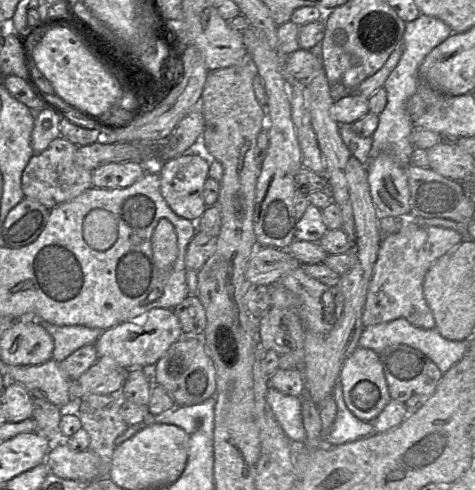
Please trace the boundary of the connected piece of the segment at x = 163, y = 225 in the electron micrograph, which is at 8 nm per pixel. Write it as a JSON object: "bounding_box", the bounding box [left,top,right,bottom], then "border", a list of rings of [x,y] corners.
{"bounding_box":[151,219,178,272],"border":[[[160,219],[151,237],[155,266],[160,271],[171,272],[178,254],[177,234],[167,219]]]}

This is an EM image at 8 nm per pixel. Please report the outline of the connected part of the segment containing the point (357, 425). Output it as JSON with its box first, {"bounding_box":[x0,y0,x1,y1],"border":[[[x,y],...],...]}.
{"bounding_box":[321,381,375,446],"border":[[[339,381],[334,386],[332,397],[336,403],[336,418],[330,432],[323,438],[321,446],[341,445],[375,433],[372,422],[358,419],[348,409]]]}

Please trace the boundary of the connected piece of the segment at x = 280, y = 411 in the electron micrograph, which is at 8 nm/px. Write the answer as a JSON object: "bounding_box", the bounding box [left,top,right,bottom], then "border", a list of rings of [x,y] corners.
{"bounding_box":[267,388,306,442],"border":[[[268,388],[267,403],[282,430],[292,442],[304,442],[306,431],[302,420],[302,397],[285,395]]]}

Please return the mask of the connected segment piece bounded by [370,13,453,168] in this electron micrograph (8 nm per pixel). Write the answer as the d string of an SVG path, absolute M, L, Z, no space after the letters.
M422 13L417 19L406 23L402 36L403 54L383 86L387 91L387 103L379 114L378 126L372 135L373 144L370 150L370 159L380 153L386 153L392 156L399 166L406 168L410 165L411 153L414 150L411 143L414 124L407 111L407 101L417 92L421 63L436 46L444 42L451 34L453 34L453 30L444 21Z

